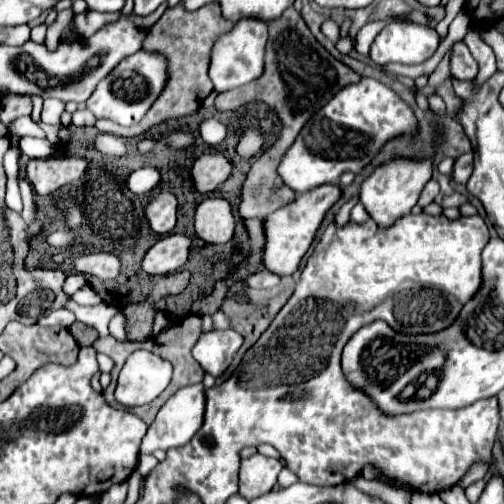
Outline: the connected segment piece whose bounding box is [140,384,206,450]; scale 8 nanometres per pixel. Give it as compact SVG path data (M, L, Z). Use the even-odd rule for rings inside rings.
M194 384L190 388L178 390L168 406L158 412L154 424L148 428L140 448L178 448L188 444L188 440L204 424L206 394L204 384Z

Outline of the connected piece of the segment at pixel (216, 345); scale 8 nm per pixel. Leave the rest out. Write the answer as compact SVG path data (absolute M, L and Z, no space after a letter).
M236 330L204 332L194 346L194 358L212 376L222 376L232 364L244 338Z

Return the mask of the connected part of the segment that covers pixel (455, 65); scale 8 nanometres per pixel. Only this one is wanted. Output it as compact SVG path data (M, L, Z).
M464 40L456 42L452 46L452 54L450 54L450 74L458 80L474 80L478 74L478 64L472 58L468 46Z

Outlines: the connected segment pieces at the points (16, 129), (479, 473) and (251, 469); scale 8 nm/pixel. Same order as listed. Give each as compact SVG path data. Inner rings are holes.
M22 116L12 124L12 132L18 136L38 136L38 138L46 138L44 130L40 126L36 126L30 116Z
M476 464L476 466L468 472L468 476L464 476L464 480L462 480L462 484L460 484L460 486L462 486L462 488L466 488L468 484L472 484L472 482L480 480L480 478L486 474L486 470L488 470L488 468L486 468L484 464Z
M254 454L242 460L240 466L240 494L248 500L258 498L270 492L276 484L276 478L282 470L280 460L268 458L262 454Z

